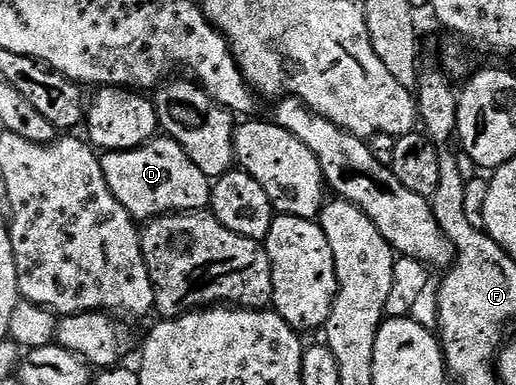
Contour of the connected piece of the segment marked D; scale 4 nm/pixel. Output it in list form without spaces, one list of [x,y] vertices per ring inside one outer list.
[[[156,137],[150,139],[148,143],[142,143],[140,147],[134,147],[128,151],[103,151],[102,154],[99,155],[99,164],[101,165],[101,173],[105,173],[105,185],[109,185],[113,197],[117,197],[117,201],[121,201],[121,205],[125,205],[125,209],[131,214],[131,218],[136,221],[150,221],[159,218],[161,215],[203,213],[208,210],[211,201],[212,180],[207,179],[205,173],[201,173],[201,169],[197,169],[197,165],[193,165],[193,161],[189,161],[189,157],[185,157],[185,149],[181,149],[181,145],[177,145],[177,141],[166,137]]]

